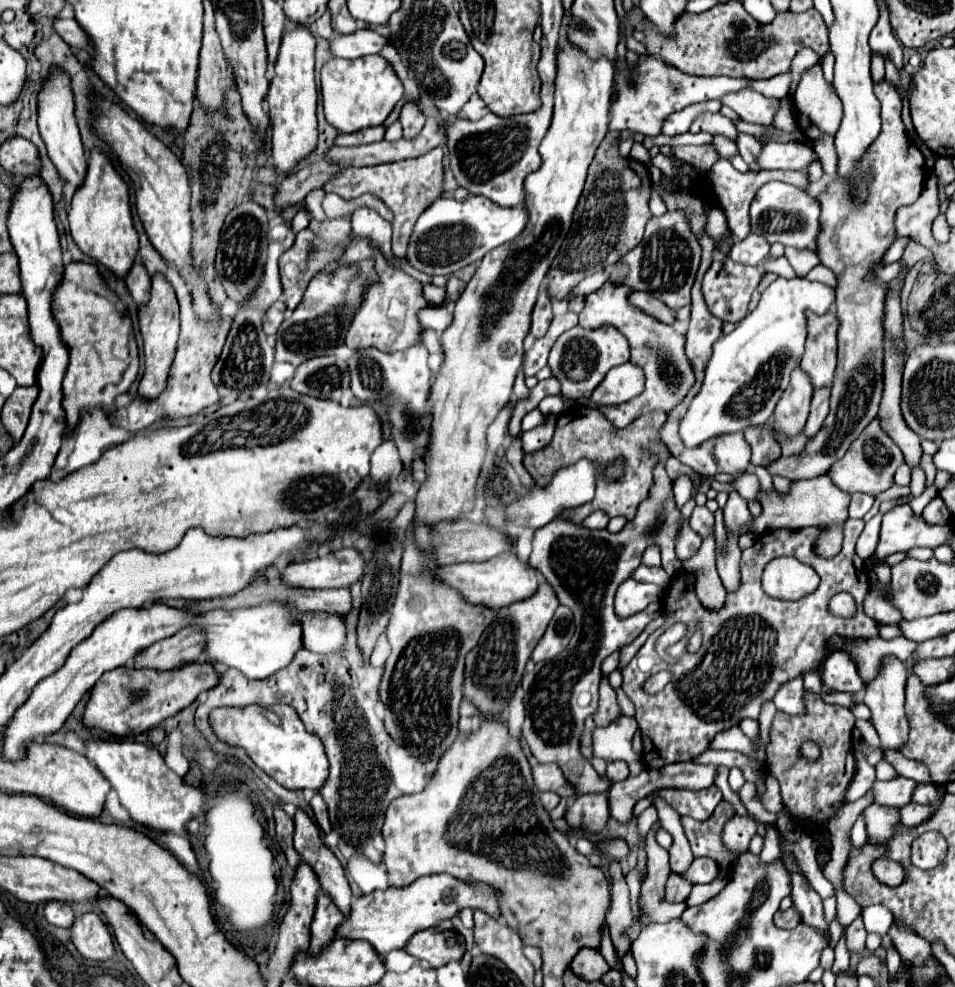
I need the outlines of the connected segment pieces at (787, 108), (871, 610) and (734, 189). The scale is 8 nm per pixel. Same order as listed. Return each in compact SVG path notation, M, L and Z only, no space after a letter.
M788 98L782 100L782 106L778 110L778 116L774 118L774 128L778 130L786 130L786 132L792 132L798 124L796 124L796 116L794 116L794 110L792 110L792 102L788 102Z
M879 590L879 593L869 593L864 600L864 612L878 624L898 624L902 620L902 614L883 594L884 590Z
M720 158L720 160L710 168L710 172L706 174L706 182L708 182L712 188L716 188L718 200L720 200L720 204L722 204L722 210L726 210L728 228L732 230L736 242L742 240L742 238L746 238L746 236L750 234L750 214L748 214L748 208L750 208L750 202L752 202L756 190L760 188L760 184L764 184L764 182L768 182L768 180L784 180L784 182L794 184L794 186L798 186L798 188L806 188L806 186L808 186L808 176L806 176L806 172L762 170L762 172L758 172L758 174L754 174L754 172L742 174L742 172L738 172L728 160L724 160L724 158Z

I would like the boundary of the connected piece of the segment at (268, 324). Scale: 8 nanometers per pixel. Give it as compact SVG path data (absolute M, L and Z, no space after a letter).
M278 300L266 312L266 322L264 322L264 332L266 334L276 334L282 320L284 320L284 310L286 310L285 302Z

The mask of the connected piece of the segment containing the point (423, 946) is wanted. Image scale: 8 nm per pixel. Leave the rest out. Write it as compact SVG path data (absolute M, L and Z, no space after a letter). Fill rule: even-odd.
M428 928L412 936L404 948L418 960L430 962L432 968L440 968L450 960L460 960L464 954L464 938L456 930Z

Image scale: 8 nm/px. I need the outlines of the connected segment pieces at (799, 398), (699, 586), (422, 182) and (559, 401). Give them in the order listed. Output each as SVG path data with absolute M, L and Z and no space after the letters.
M796 368L790 376L790 386L782 394L774 410L774 426L778 432L794 436L804 430L812 392L814 388L810 384L810 376L806 376L802 368Z
M708 536L698 554L692 556L690 560L684 562L684 568L694 568L698 572L698 582L696 582L696 596L704 608L718 610L726 602L726 590L722 586L722 580L716 572L716 546L714 546L714 536Z
M434 148L420 158L408 158L400 162L366 166L366 168L346 168L336 178L326 184L326 192L336 192L342 198L356 198L364 192L378 196L394 212L394 234L392 234L392 252L396 256L406 254L408 238L416 218L438 198L442 196L442 148Z
M547 396L538 405L539 410L544 415L559 416L566 410L564 401L560 396Z

